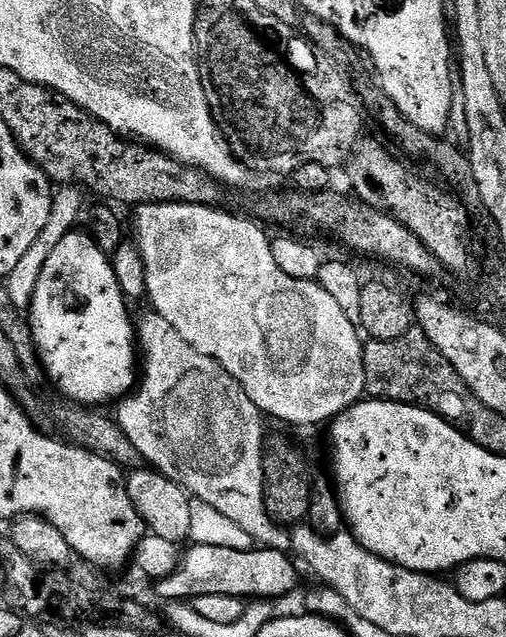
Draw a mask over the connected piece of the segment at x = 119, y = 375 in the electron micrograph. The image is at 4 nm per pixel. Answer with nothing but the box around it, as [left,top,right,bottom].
[29,229,137,408]

